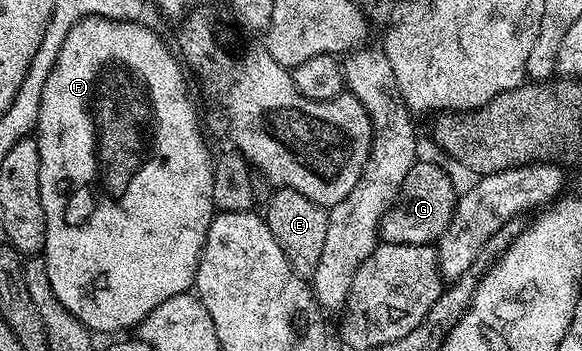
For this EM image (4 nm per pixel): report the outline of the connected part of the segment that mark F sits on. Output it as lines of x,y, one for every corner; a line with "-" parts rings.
101,16
83,18
81,22
73,24
66,36
66,40
62,40
62,48
58,52
58,56
52,65
50,76
46,76
46,84
42,88
42,104
38,108
38,120
36,121
34,131
34,137
38,144
38,156
40,157
38,184
42,192
42,212
46,216
46,240
44,241
42,257
45,260
54,294
56,294
58,300
66,306
69,312
91,332
97,332
97,330
124,330
127,326
132,326
132,328
139,327
140,321
150,312
154,312
154,308
158,308
158,304
170,300
170,296
189,293
196,281
196,270
200,266
200,254
204,251
204,241
214,217
214,207
212,204
212,164
214,158
211,153
208,155
208,146
204,143
203,132
200,131
200,118
196,115
196,106
192,103
191,96
188,95
188,82
184,79
184,76
186,77
185,71
182,69
177,55
172,50
171,52
168,51
167,44
148,27
148,24
125,22
119,18
103,18

